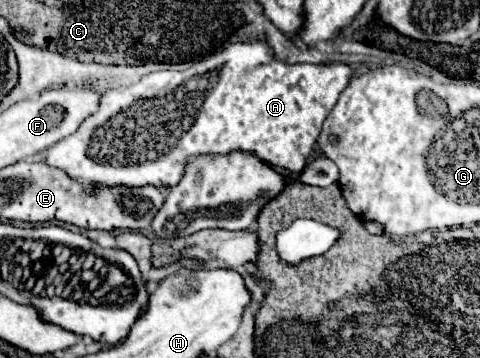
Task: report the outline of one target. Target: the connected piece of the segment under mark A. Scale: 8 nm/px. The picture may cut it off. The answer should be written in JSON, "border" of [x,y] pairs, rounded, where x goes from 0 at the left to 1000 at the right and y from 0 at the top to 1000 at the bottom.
{"border":[[[538,112],[533,117],[517,117],[517,123],[471,123],[458,145],[450,145],[442,156],[429,156],[417,173],[404,173],[383,201],[321,201],[321,207],[308,207],[308,212],[292,218],[275,240],[242,246],[242,251],[229,251],[229,257],[213,263],[204,307],[196,318],[188,318],[154,374],[146,374],[142,385],[133,385],[133,391],[117,397],[113,408],[104,408],[92,453],[100,464],[108,464],[108,469],[133,475],[150,503],[171,514],[179,531],[238,525],[238,520],[267,520],[267,525],[292,525],[292,520],[338,525],[338,520],[350,520],[354,525],[354,520],[367,520],[379,503],[383,475],[388,475],[388,453],[392,453],[392,441],[400,430],[404,436],[417,436],[417,430],[479,430],[479,425],[492,425],[492,419],[525,425],[542,447],[550,447],[554,458],[588,464],[588,469],[600,469],[604,480],[629,480],[629,469],[638,458],[638,441],[646,436],[650,413],[663,397],[663,380],[667,380],[667,363],[671,363],[671,341],[679,335],[679,324],[696,302],[708,257],[729,235],[729,223],[738,212],[742,212],[742,196],[733,184],[725,184],[725,179],[617,179],[617,184],[592,179],[592,173],[571,162],[571,151],[563,145],[563,134],[550,117],[538,117]]]}

